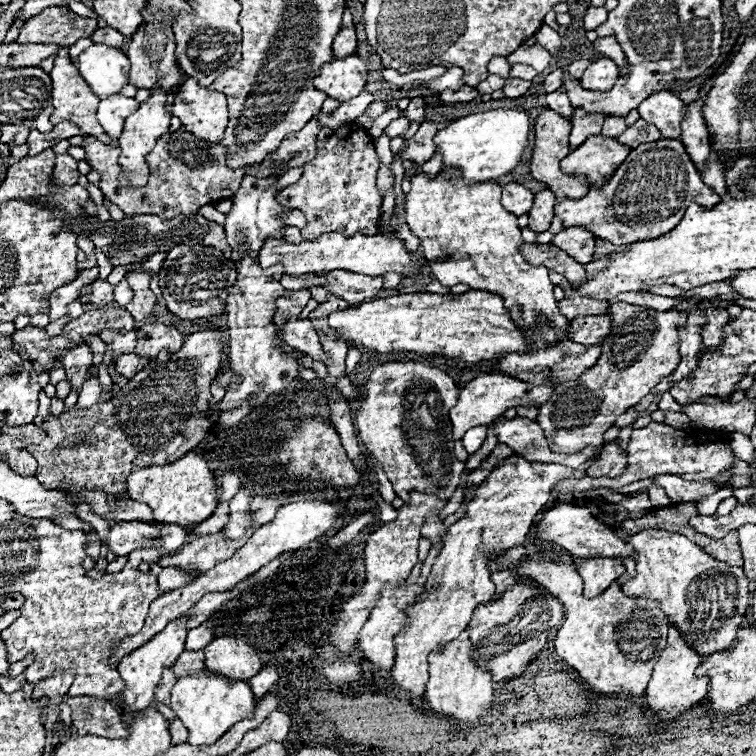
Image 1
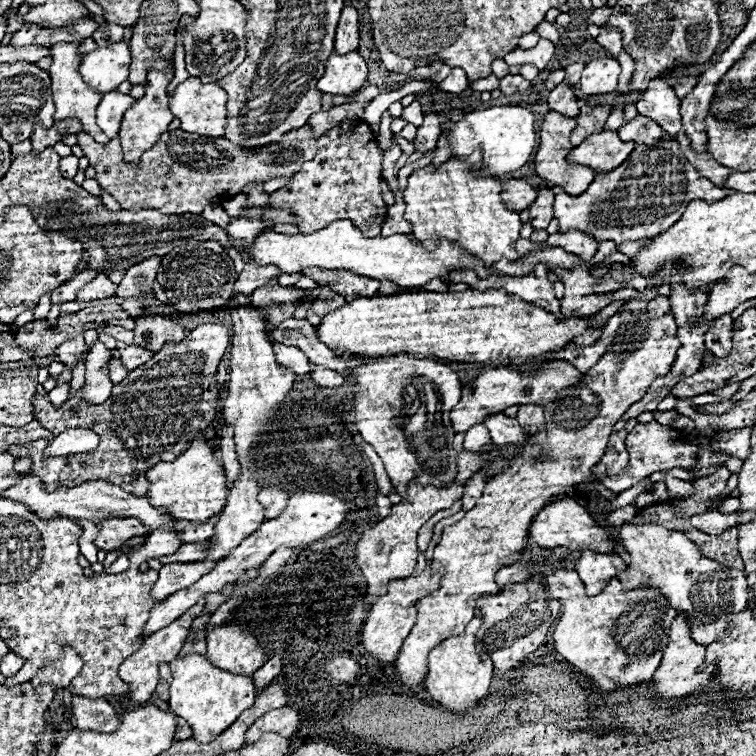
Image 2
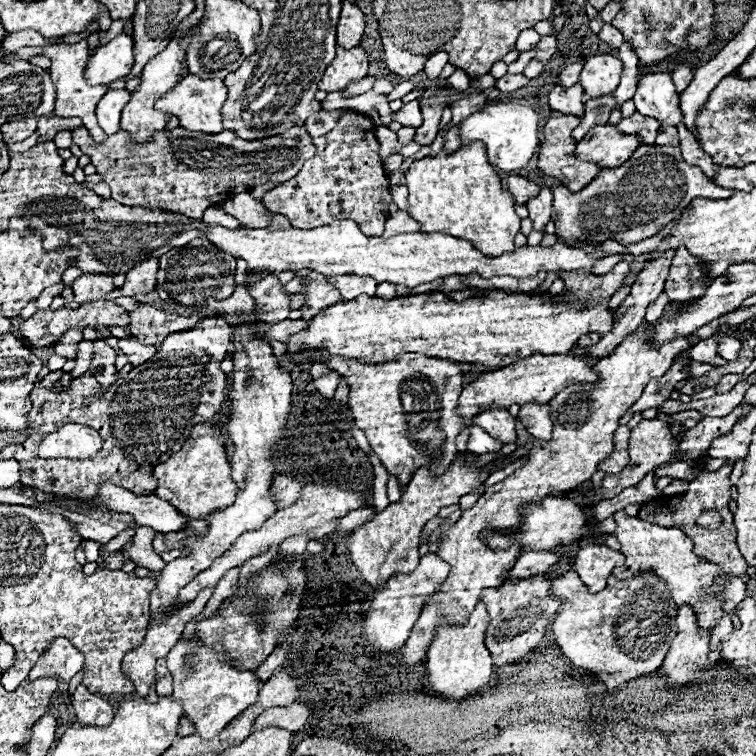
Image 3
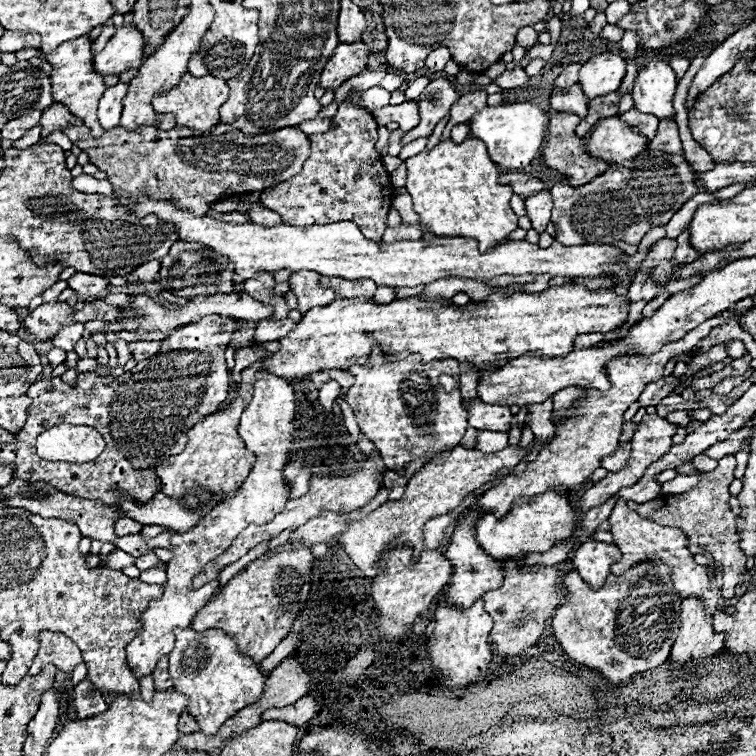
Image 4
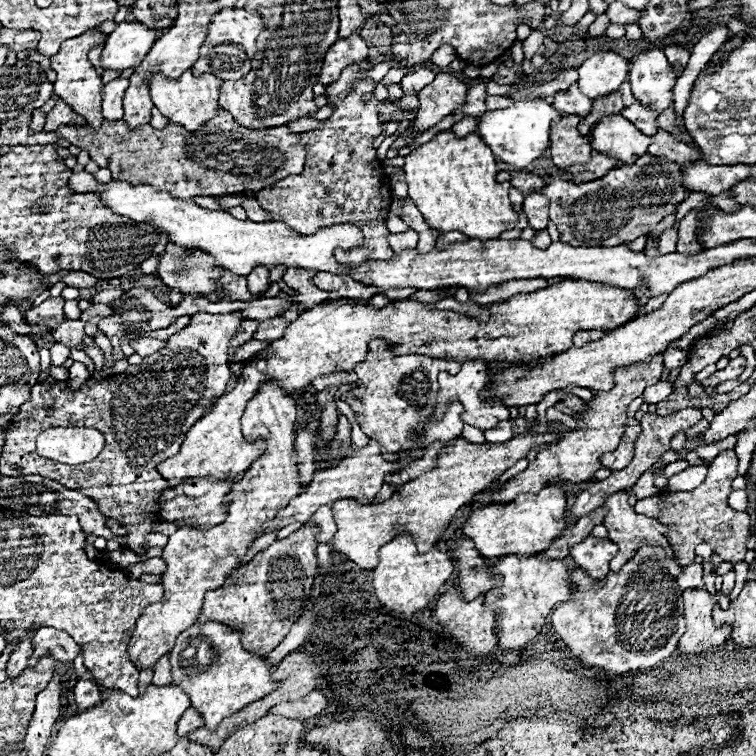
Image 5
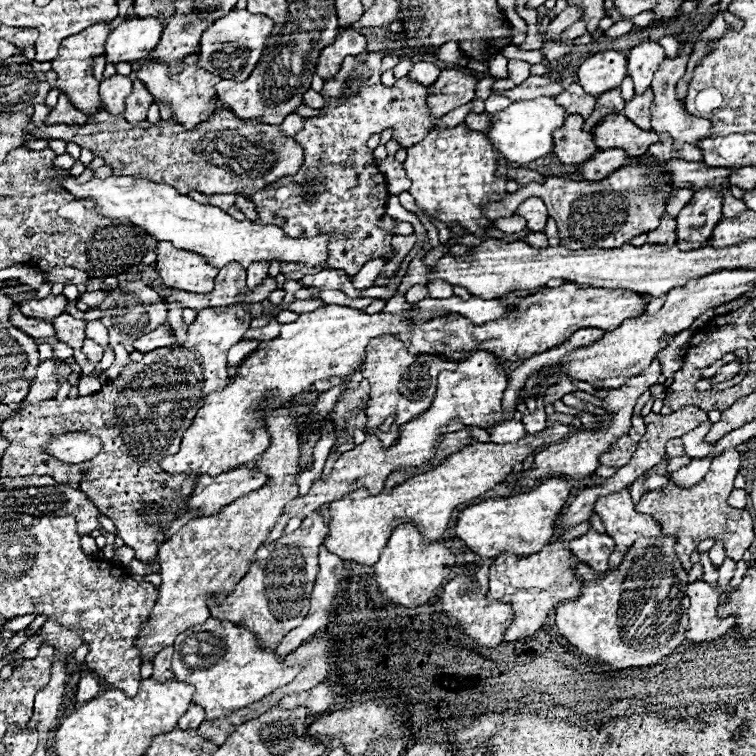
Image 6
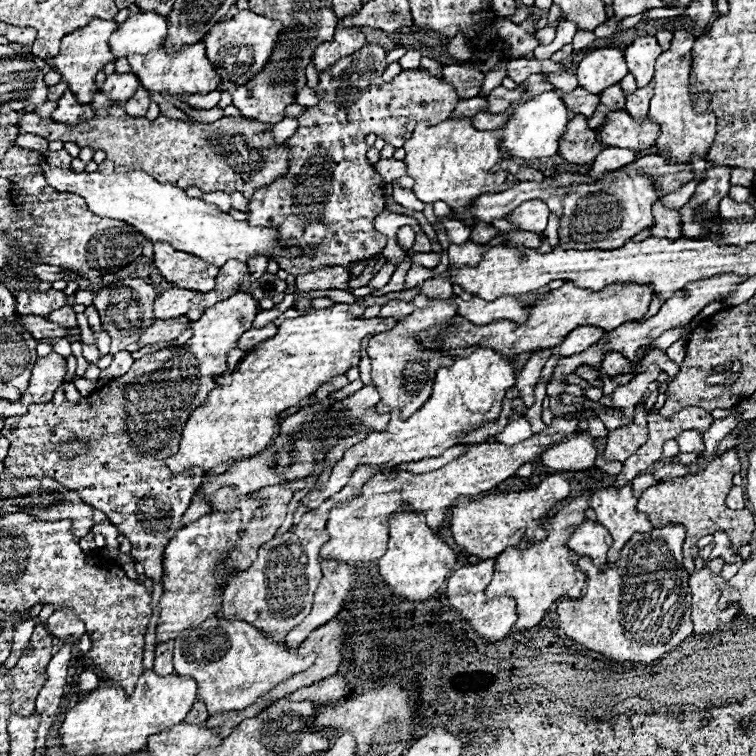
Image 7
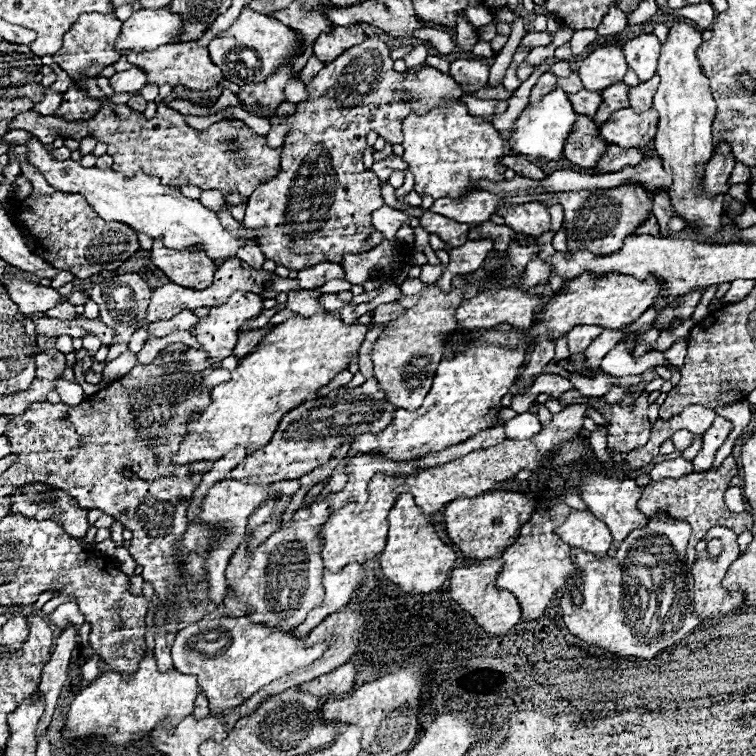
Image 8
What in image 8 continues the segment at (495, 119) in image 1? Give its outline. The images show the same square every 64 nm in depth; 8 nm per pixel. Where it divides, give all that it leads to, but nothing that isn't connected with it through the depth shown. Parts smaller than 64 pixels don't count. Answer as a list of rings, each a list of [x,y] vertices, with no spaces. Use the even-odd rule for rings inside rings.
[[[556,88],[552,92],[548,92],[540,102],[532,104],[530,108],[526,108],[518,120],[514,122],[514,134],[512,134],[512,142],[510,148],[516,154],[526,154],[526,156],[534,156],[534,158],[548,158],[548,160],[556,160],[562,156],[566,138],[576,122],[576,112],[568,100],[568,94],[562,88]]]

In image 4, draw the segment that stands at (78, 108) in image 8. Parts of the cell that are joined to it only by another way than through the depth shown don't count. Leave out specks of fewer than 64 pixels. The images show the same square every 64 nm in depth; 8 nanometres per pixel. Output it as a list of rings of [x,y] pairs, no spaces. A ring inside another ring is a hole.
[[[54,102],[48,110],[44,110],[42,118],[40,118],[40,124],[42,124],[42,136],[48,136],[52,134],[54,130],[62,130],[66,126],[82,126],[82,120],[78,120],[70,110],[66,110],[62,104]]]

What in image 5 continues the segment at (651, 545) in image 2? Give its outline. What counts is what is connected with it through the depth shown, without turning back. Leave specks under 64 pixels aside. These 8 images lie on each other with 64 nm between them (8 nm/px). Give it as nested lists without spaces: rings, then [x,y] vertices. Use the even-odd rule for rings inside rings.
[[[624,490],[606,496],[606,500],[604,500],[602,506],[608,510],[606,516],[604,516],[604,526],[608,528],[610,540],[618,544],[618,554],[610,560],[610,570],[612,570],[612,572],[618,572],[618,570],[620,570],[620,568],[622,568],[622,566],[624,566],[624,564],[634,556],[634,552],[640,548],[642,542],[668,546],[668,538],[666,538],[668,528],[666,528],[664,524],[660,524],[658,520],[654,520],[654,518],[648,518],[648,516],[636,514],[634,508],[628,504],[628,494],[626,494]],[[695,562],[684,566],[684,568],[682,568],[682,574],[680,574],[676,580],[678,580],[678,588],[680,588],[680,590],[686,590],[686,588],[704,588],[702,566]]]

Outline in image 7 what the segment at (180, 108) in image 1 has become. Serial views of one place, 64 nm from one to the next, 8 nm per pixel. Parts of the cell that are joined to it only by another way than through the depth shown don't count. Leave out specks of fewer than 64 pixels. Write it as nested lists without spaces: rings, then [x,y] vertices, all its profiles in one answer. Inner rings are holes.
[[[204,42],[180,48],[176,52],[168,52],[164,46],[160,46],[146,56],[128,56],[128,62],[132,66],[132,72],[142,80],[142,86],[146,90],[154,90],[154,92],[166,90],[176,98],[182,94],[208,94],[216,90],[218,82],[222,80],[206,58]]]

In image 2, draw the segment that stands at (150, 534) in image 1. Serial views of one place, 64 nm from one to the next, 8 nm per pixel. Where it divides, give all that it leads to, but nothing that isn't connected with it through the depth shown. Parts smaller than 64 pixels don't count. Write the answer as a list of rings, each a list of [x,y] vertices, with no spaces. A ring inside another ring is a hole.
[[[106,518],[96,522],[96,528],[98,536],[94,538],[94,544],[104,550],[120,550],[128,544],[130,538],[152,532],[144,528],[136,518]]]

